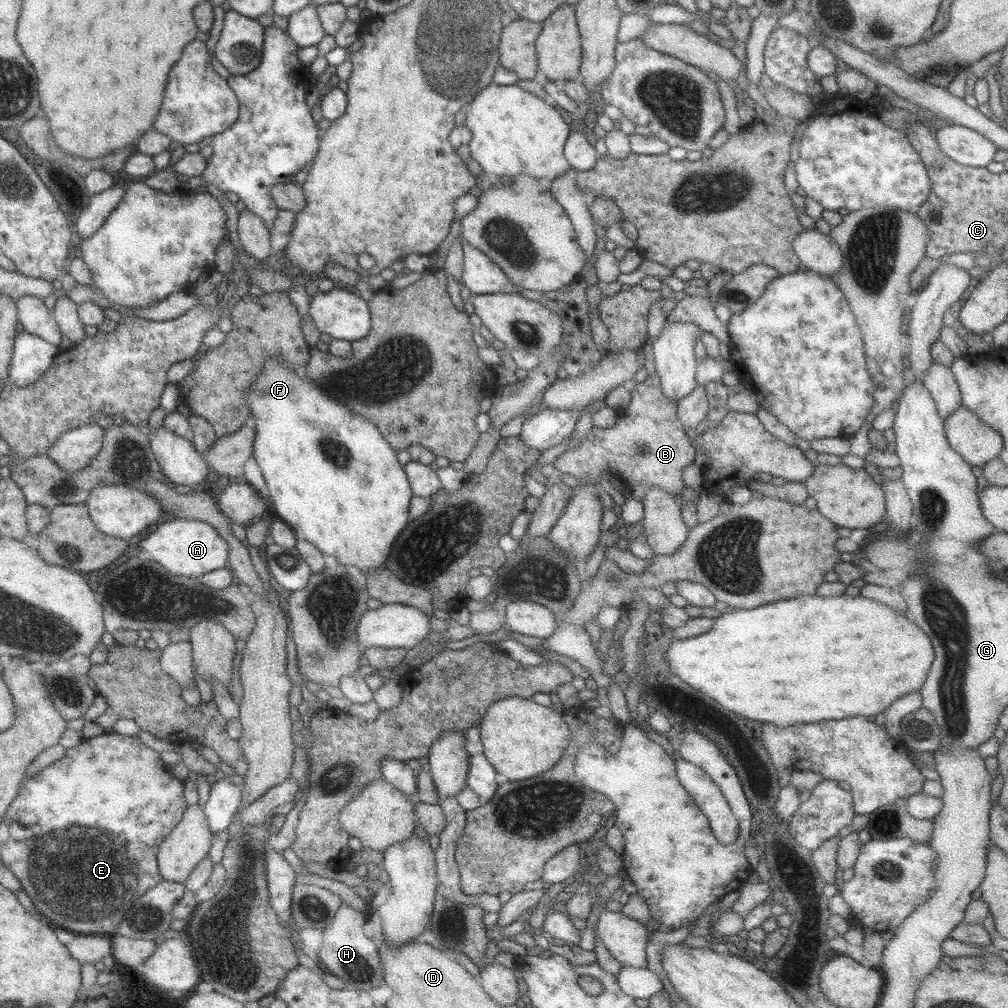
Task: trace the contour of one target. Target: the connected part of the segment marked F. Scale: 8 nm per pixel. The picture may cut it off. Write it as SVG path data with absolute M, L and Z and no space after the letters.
M268 359L262 364L262 372L246 390L244 401L255 421L252 461L261 468L277 518L298 528L301 538L320 553L334 557L339 565L355 571L358 578L386 568L395 538L412 520L408 511L413 492L406 471L396 458L397 451L380 429L362 414L354 414L324 388L310 382L302 368L294 370L282 360Z

